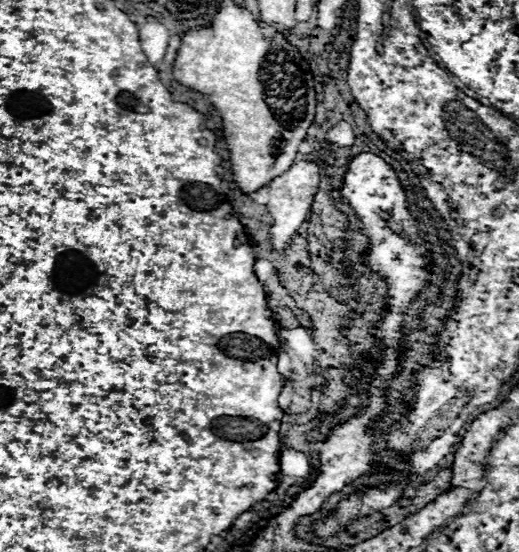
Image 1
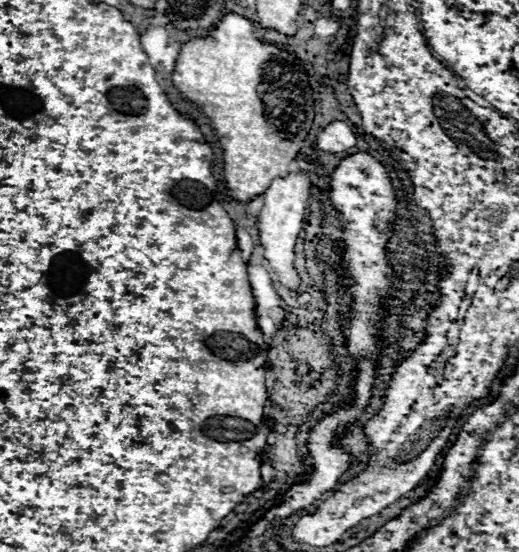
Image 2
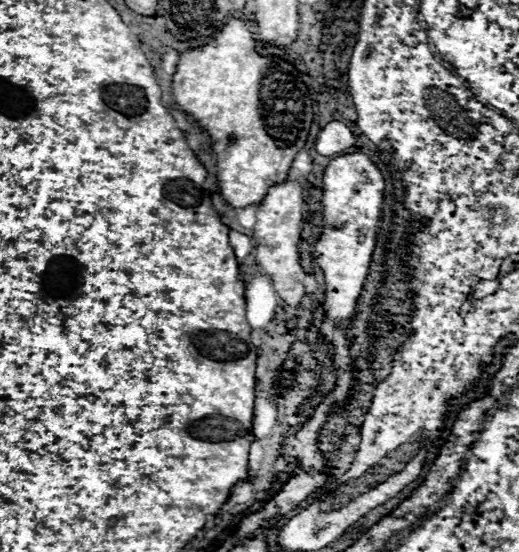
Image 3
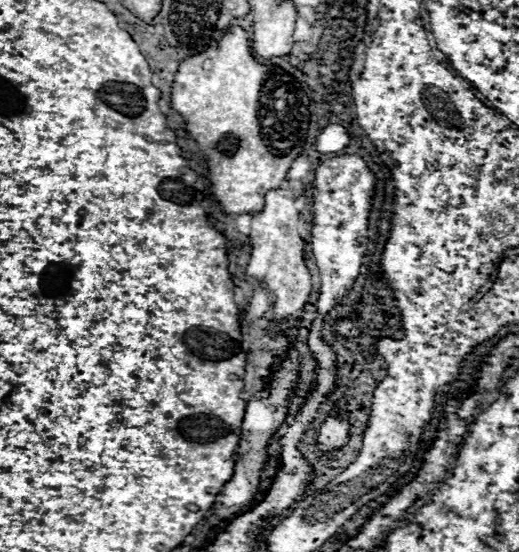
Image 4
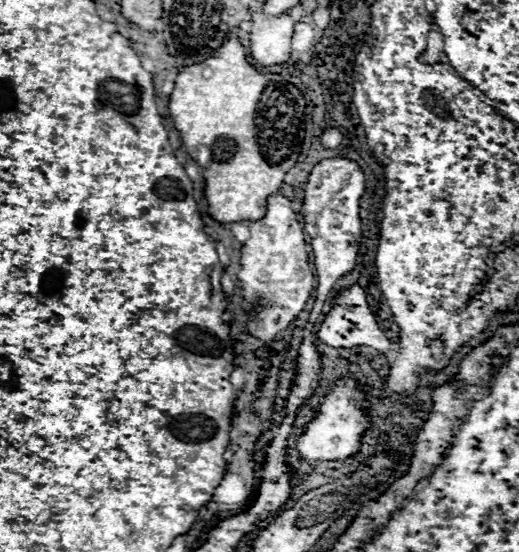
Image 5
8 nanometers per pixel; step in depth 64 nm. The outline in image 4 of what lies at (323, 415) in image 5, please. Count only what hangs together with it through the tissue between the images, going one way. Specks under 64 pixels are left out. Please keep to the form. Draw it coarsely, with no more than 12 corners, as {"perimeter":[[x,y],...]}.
{"perimeter":[[328,418],[318,430],[326,450],[348,442],[348,422]]}

